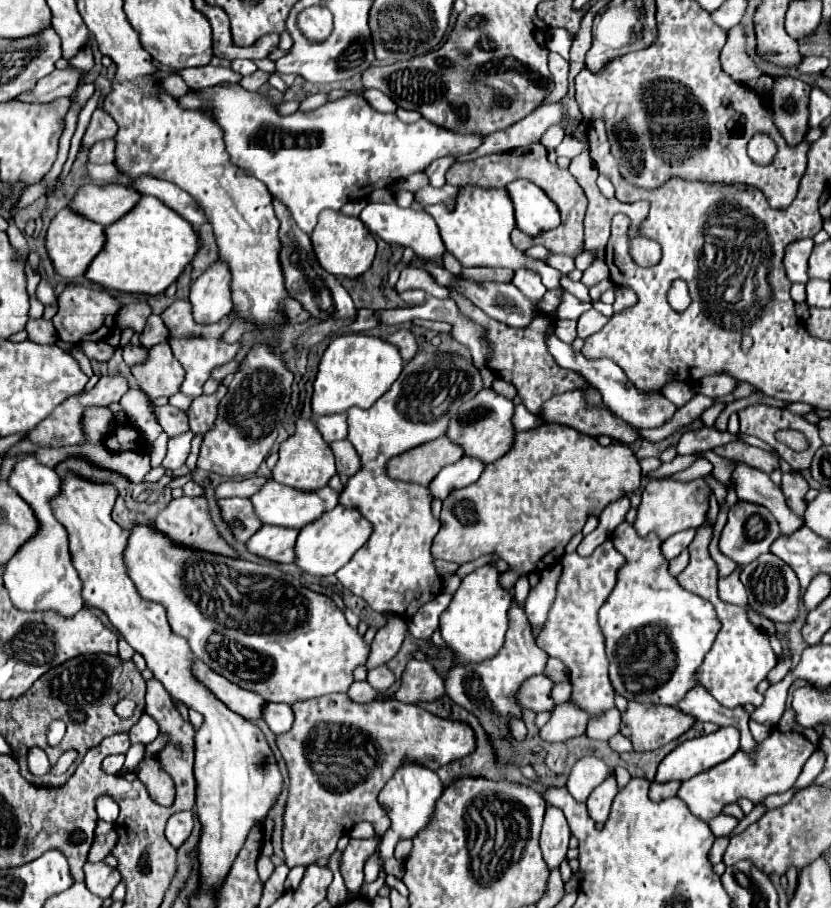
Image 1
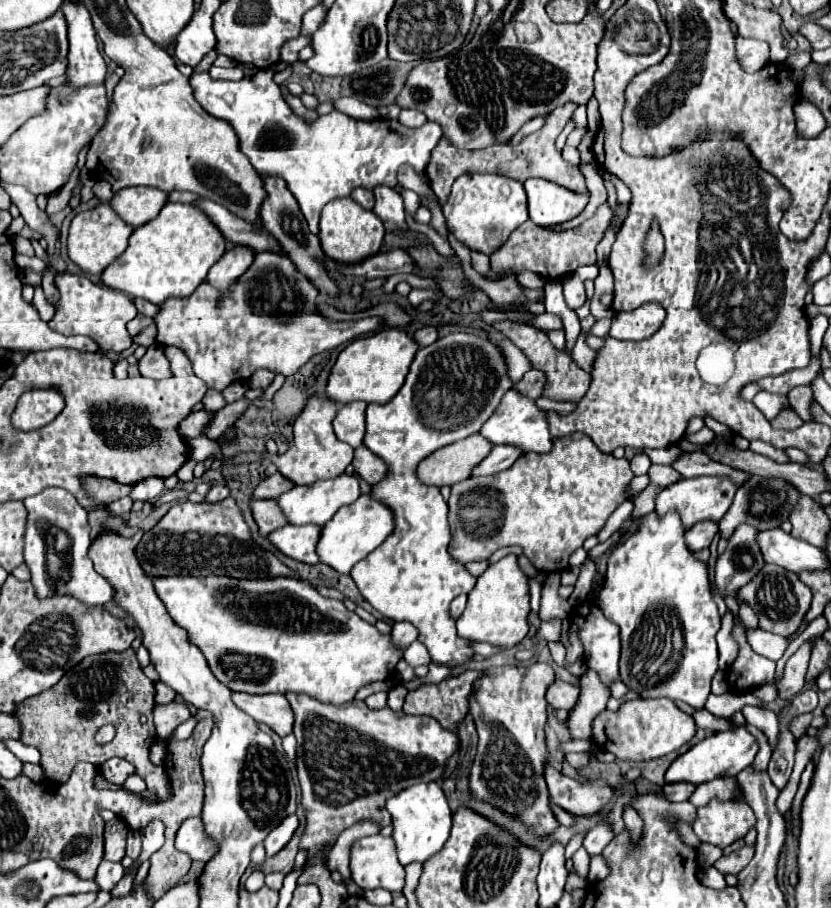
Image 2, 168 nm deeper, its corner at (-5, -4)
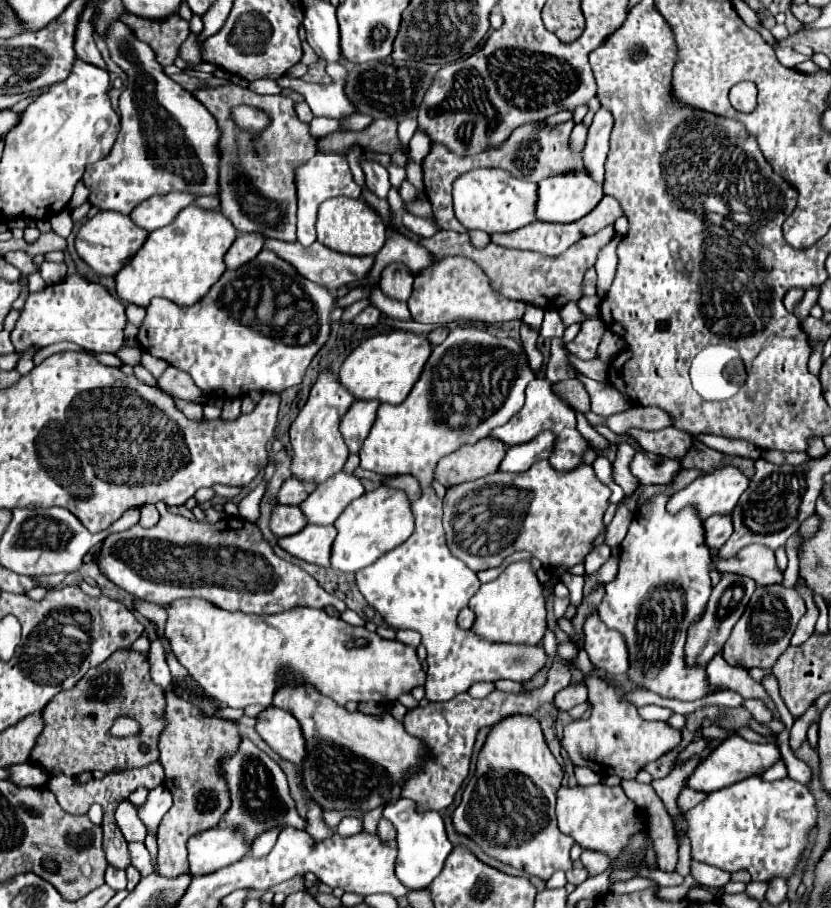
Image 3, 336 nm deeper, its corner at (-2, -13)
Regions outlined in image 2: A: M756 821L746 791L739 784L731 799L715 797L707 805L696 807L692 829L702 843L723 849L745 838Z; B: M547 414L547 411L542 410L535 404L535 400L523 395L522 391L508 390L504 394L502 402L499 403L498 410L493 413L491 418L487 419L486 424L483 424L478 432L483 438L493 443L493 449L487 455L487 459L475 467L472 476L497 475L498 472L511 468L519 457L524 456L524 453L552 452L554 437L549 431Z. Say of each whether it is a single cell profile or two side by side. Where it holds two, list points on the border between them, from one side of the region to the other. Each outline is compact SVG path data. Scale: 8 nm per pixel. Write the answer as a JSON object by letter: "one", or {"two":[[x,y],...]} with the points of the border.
{"A":"one","B":{"two":[[493,445],[516,445],[523,453]]}}

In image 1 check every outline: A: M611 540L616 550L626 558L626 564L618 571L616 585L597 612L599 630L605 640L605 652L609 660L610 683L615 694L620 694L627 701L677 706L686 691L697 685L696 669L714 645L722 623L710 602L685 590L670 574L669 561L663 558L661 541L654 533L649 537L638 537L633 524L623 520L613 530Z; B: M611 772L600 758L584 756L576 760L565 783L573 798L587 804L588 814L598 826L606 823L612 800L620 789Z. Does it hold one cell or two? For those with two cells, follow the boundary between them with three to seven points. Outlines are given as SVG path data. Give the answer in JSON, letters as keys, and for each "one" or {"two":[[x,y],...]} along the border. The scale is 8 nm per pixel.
{"A":"one","B":{"two":[[610,772],[589,794],[585,799],[586,802]]}}

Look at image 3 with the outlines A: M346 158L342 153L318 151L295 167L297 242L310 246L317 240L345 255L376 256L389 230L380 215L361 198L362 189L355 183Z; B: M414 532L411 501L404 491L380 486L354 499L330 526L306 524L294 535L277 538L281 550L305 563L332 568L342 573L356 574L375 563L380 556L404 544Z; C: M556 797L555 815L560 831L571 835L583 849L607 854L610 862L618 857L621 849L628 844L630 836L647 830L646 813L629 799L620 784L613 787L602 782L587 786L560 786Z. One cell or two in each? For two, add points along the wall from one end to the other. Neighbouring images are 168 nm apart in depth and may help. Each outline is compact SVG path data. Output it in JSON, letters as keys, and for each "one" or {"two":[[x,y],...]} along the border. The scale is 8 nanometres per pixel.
{"A":{"two":[[360,198],[342,195],[327,198],[319,206],[316,214],[314,228],[317,239]]},"B":{"two":[[333,525],[336,533],[330,548],[329,562],[331,567]]},"C":"one"}

